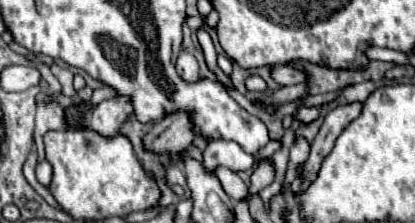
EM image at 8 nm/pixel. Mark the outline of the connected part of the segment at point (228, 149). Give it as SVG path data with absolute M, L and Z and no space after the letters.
M216 139L216 141L210 141L208 147L204 149L204 161L202 163L204 163L204 169L208 173L214 173L218 167L228 167L230 171L238 173L238 171L252 169L254 163L270 157L278 149L280 149L280 141L270 141L264 149L250 155L234 141Z

